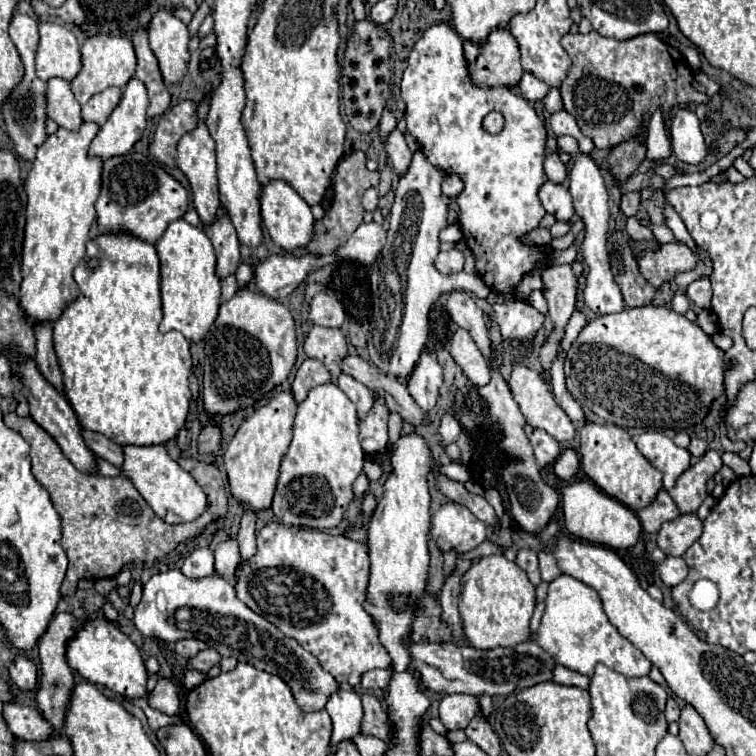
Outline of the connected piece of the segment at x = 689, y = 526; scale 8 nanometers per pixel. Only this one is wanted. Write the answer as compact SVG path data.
M681 515L663 523L657 545L665 555L681 557L701 537L701 521L697 515Z

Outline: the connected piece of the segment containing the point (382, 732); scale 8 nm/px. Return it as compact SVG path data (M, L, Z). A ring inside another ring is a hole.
M363 695L363 719L361 719L361 735L371 735L377 739L387 741L389 739L389 723L387 723L387 711L383 705L371 695Z

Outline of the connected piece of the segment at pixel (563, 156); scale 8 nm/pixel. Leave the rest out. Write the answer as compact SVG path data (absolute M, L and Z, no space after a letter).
M565 135L565 137L557 137L557 147L559 147L559 151L557 151L559 159L563 161L563 165L569 165L569 159L571 159L573 153L577 153L579 145L577 145L577 141L573 137Z

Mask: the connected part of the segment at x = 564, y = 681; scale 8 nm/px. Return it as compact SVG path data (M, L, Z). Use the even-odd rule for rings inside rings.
M557 665L553 669L553 681L559 683L559 685L575 685L575 687L581 687L581 689L589 687L589 677L577 673L577 671L565 669L563 665Z

